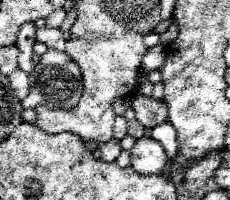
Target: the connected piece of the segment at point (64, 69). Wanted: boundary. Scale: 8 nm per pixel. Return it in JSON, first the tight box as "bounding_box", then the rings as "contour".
{"bounding_box":[21,50,81,108],"contour":[[[47,50],[33,74],[29,74],[31,92],[21,100],[23,108],[37,108],[45,104],[49,108],[73,108],[81,98],[81,72],[79,66],[59,50]]]}

